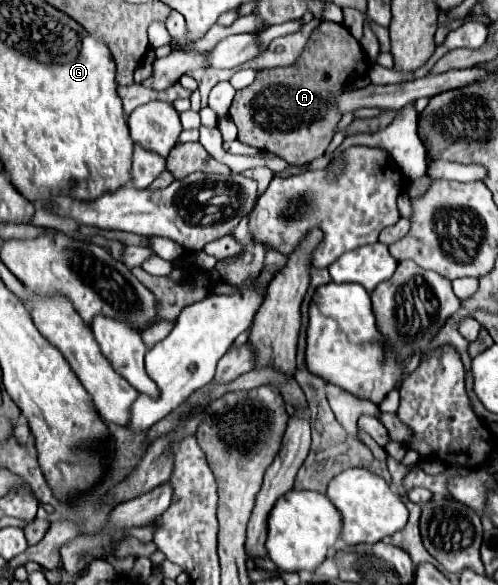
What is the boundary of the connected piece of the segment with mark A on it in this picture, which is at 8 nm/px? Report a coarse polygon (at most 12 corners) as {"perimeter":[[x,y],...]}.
{"perimeter":[[323,20],[291,66],[235,94],[237,140],[325,154],[367,54]]}

